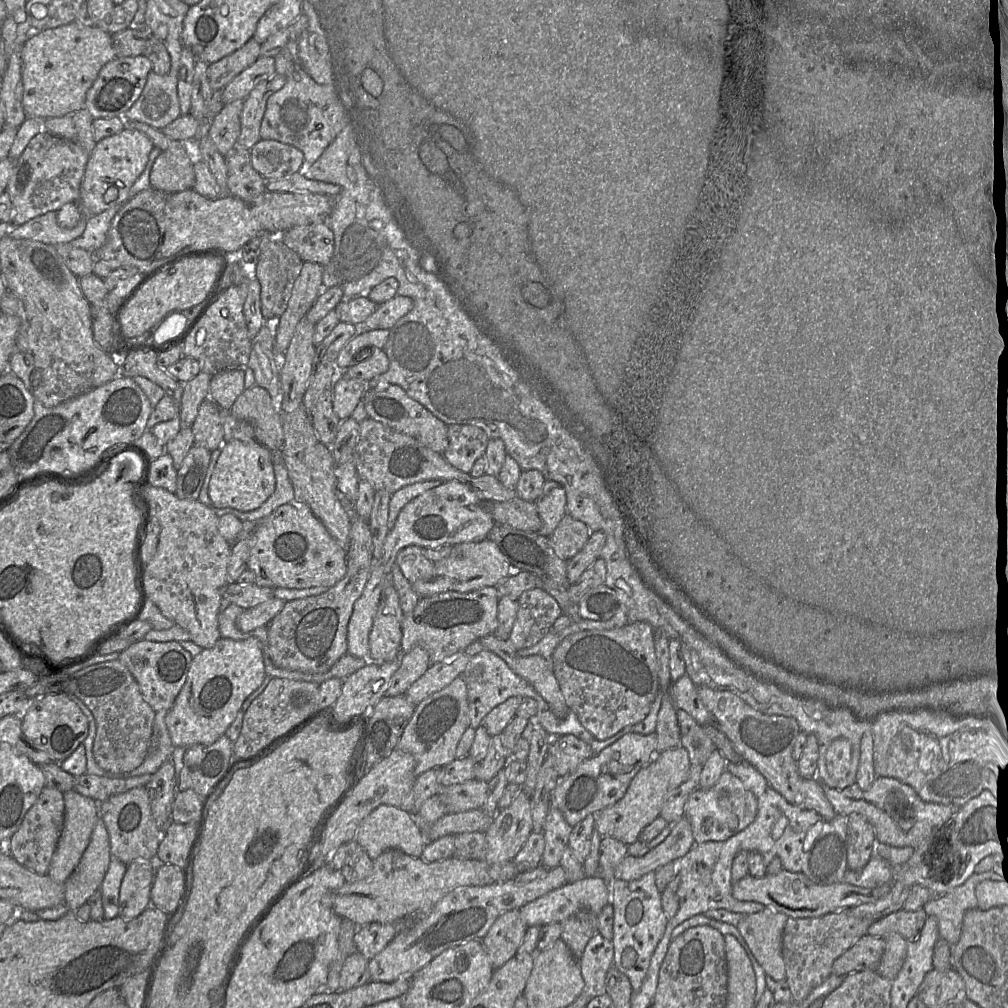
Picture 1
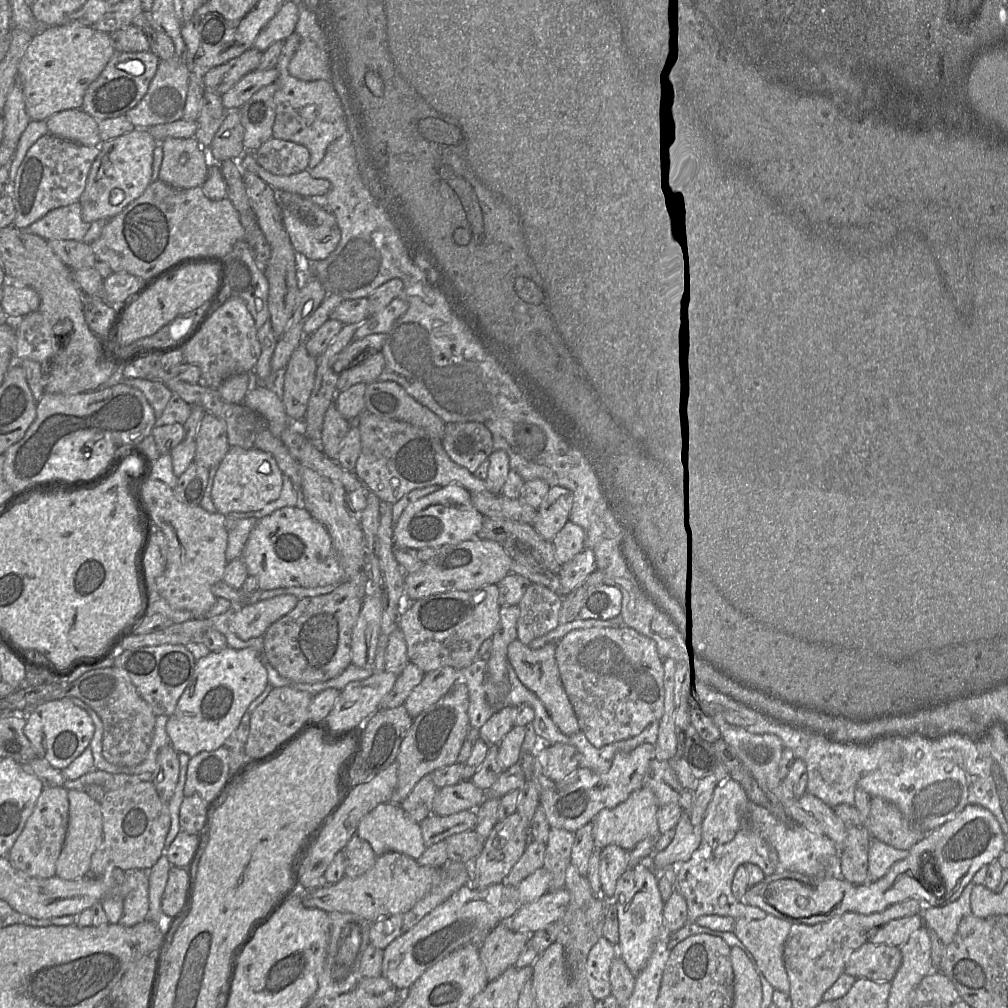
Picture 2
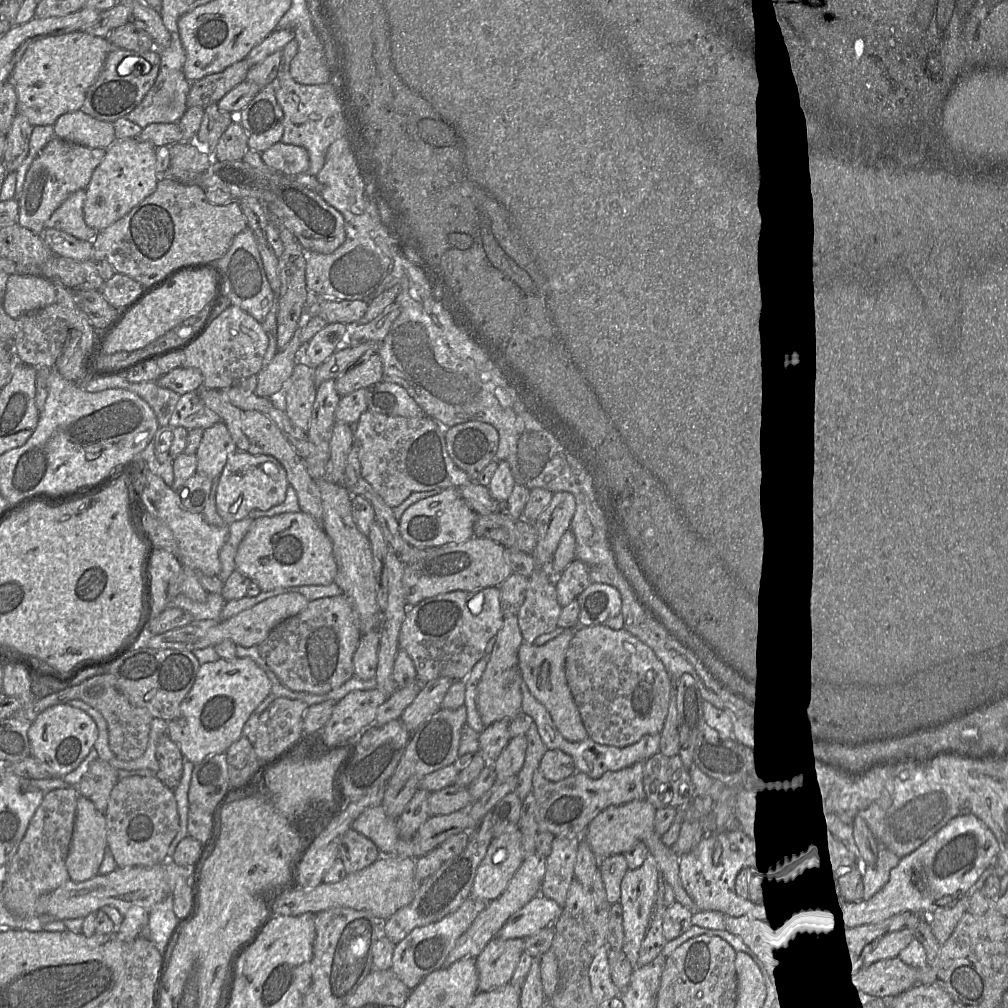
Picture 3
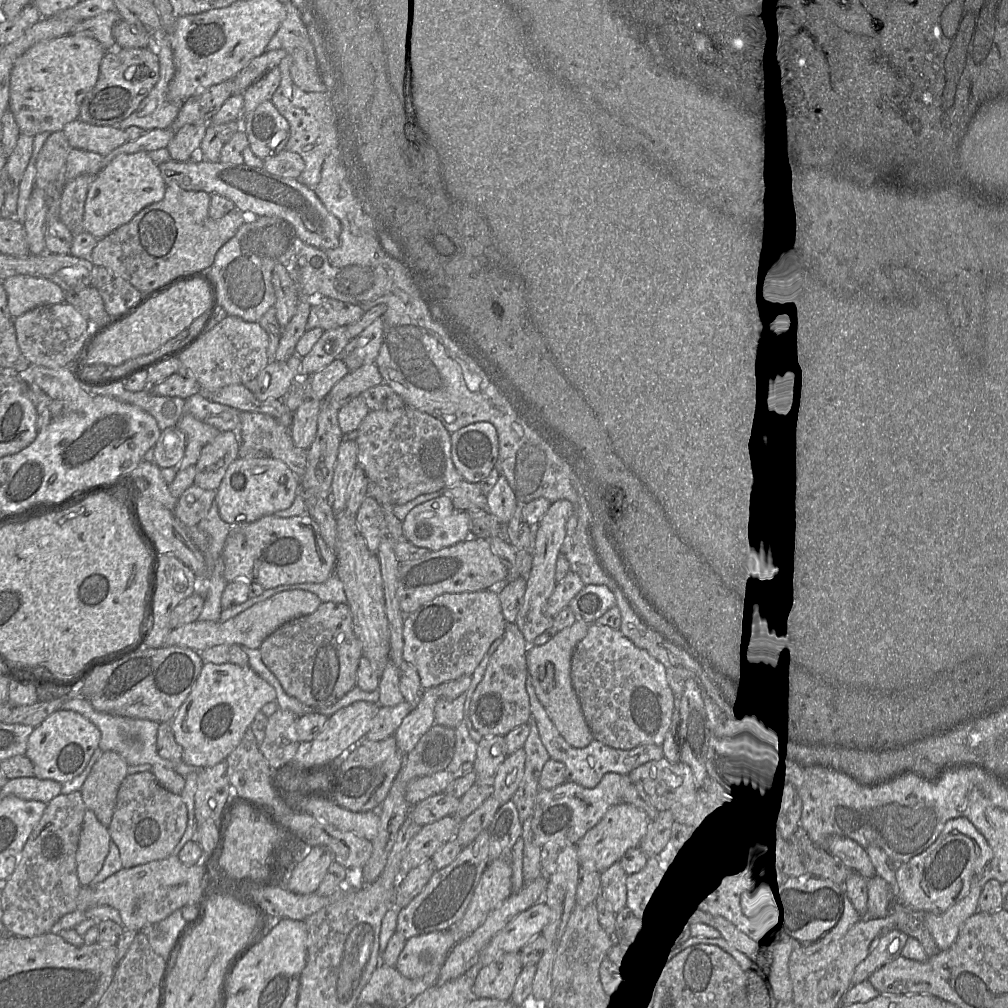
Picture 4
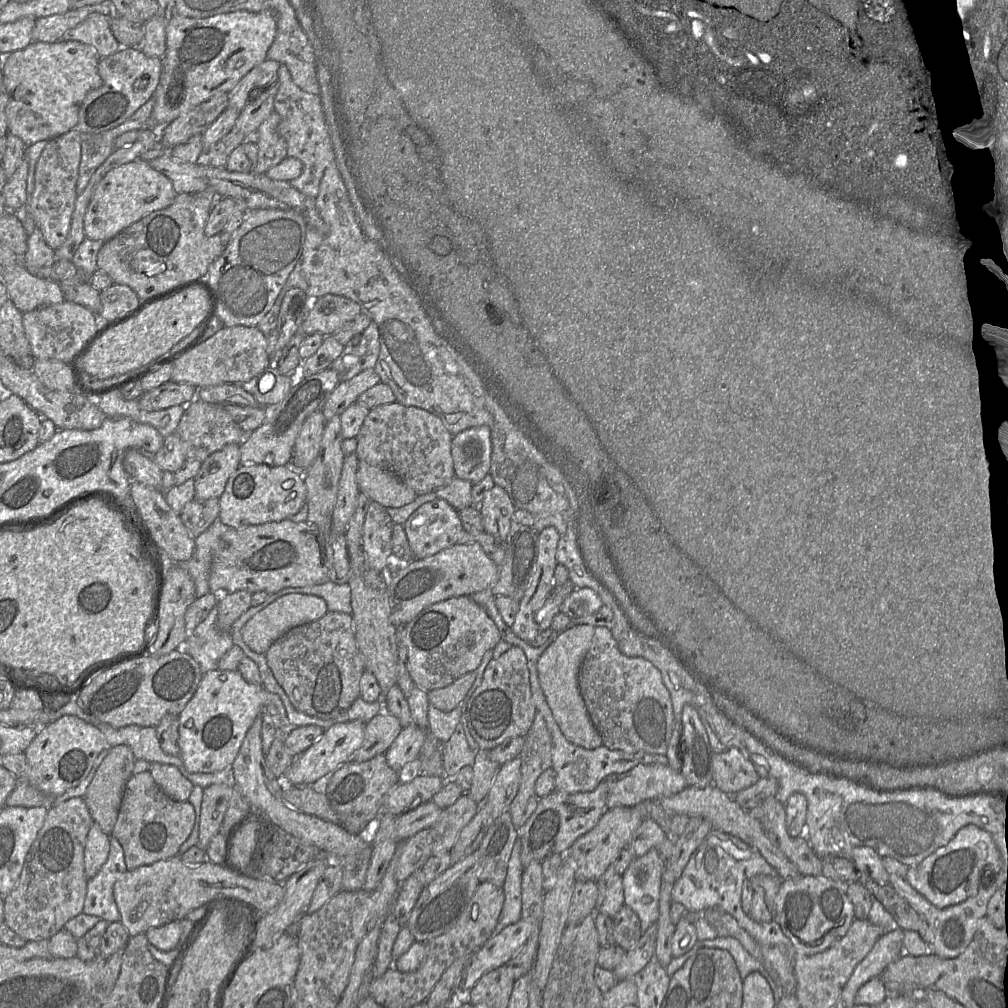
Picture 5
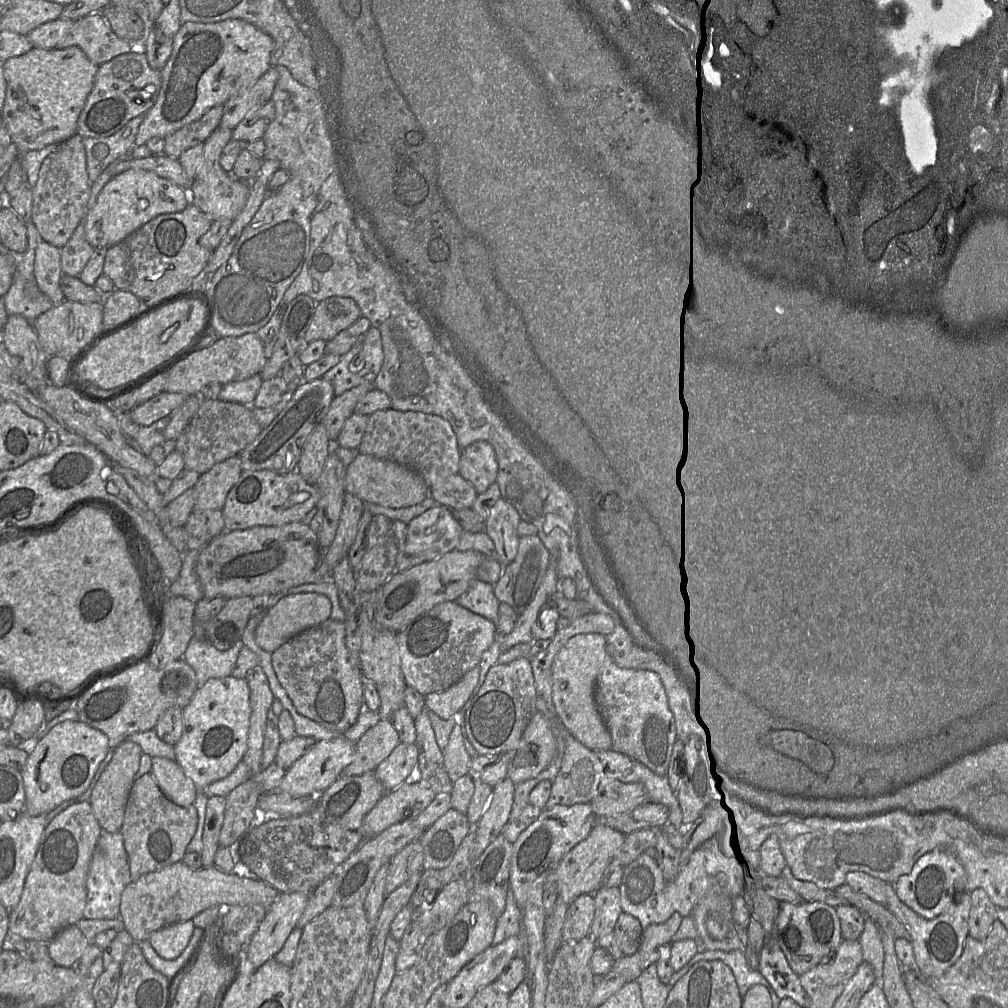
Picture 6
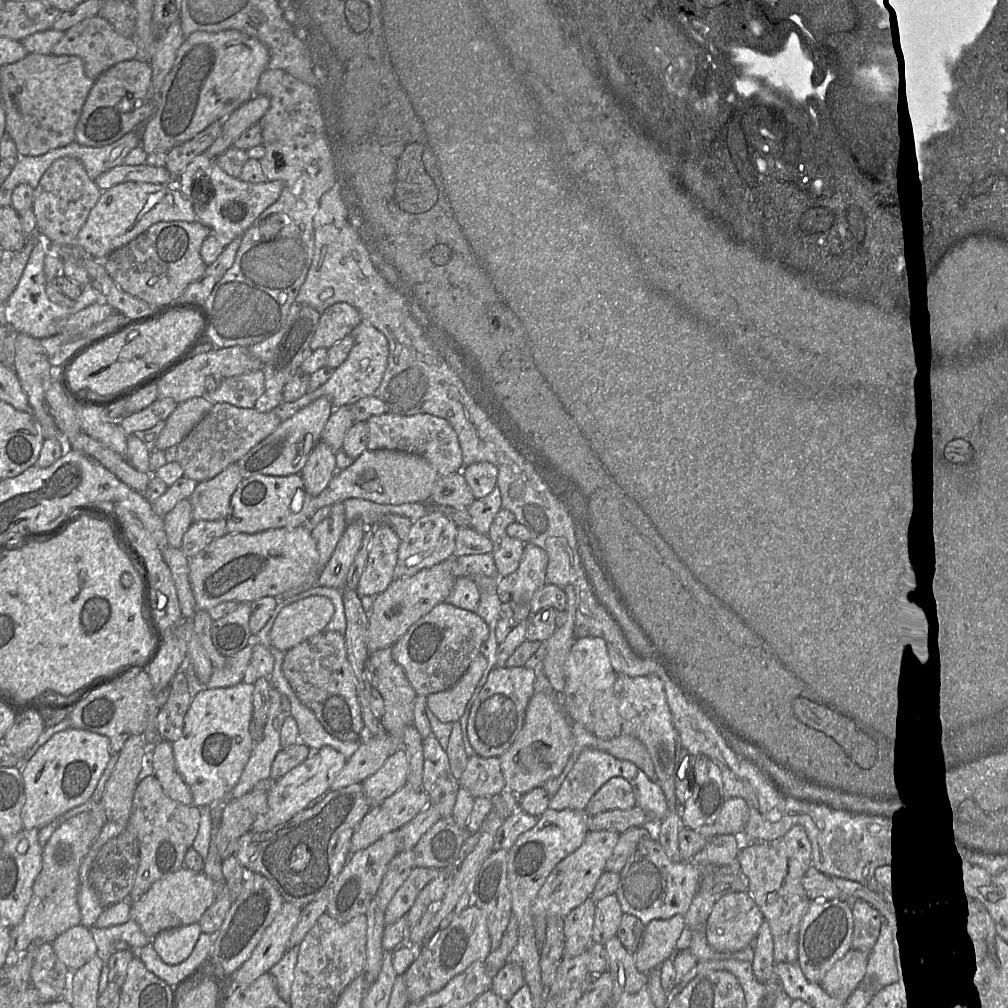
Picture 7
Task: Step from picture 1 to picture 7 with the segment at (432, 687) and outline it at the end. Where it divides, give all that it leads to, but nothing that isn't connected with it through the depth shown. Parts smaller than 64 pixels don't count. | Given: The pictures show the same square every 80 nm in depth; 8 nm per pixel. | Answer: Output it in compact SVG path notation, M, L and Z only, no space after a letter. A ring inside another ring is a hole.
M400 747L376 773L362 782L363 792L371 808L407 784L408 770L406 751Z

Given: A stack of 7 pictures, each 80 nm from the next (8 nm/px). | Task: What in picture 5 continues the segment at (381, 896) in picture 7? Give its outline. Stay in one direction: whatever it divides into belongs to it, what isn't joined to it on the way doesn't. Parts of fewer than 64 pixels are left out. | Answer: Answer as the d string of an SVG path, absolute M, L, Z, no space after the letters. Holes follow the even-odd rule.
M433 827L419 831L414 836L400 843L395 877L398 883L415 874L432 855Z

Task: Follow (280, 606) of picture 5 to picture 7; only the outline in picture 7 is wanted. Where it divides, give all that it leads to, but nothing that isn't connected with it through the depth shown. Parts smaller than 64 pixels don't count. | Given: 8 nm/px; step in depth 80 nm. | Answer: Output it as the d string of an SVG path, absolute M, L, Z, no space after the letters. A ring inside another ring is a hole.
M309 596L281 609L270 630L270 644L286 652L327 629L334 614L331 600Z

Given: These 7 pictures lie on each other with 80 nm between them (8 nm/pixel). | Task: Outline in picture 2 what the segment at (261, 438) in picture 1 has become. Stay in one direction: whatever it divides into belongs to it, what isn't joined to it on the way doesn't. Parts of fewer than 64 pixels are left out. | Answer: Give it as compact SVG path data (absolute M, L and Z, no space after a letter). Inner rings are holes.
M259 384L246 393L243 404L267 420L269 429L275 437L281 437L285 428L293 423L286 415L284 404L276 388Z

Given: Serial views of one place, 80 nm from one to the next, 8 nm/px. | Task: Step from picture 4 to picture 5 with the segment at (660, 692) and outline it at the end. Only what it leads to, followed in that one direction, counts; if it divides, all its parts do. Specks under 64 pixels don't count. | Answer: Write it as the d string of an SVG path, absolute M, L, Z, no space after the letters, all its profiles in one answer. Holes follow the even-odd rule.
M595 627L590 648L580 667L578 684L590 718L602 736L603 746L627 753L666 755L674 726L674 713L671 696L662 675L648 660L621 653L608 628Z

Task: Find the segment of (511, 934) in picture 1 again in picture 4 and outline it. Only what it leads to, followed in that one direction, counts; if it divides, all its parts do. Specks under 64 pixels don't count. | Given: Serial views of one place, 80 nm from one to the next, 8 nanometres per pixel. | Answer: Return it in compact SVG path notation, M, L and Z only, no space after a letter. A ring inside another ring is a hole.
M505 953L484 966L474 978L473 997L510 1000L522 965L519 953Z

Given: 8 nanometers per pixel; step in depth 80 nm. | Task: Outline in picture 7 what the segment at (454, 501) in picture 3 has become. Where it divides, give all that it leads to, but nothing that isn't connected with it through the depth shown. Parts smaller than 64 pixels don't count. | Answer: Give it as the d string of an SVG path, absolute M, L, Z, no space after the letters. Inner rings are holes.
M438 510L429 511L426 515L413 521L407 537L401 541L399 546L394 579L413 576L425 568L453 557L458 529L450 518Z

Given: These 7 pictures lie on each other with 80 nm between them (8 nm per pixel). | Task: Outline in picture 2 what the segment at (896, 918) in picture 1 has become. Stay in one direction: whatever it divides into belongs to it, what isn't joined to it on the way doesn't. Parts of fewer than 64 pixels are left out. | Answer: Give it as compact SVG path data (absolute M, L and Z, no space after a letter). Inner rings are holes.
M921 914L896 919L877 928L873 932L870 941L876 944L901 947L908 941L911 934L919 930L923 925L925 924Z

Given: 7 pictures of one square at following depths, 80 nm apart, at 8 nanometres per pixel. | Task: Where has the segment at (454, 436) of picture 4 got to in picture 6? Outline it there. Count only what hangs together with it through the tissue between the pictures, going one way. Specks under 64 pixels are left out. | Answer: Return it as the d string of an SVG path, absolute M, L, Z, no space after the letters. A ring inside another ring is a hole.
M477 441L461 450L458 473L469 481L477 493L485 492L496 481L498 463L493 446L486 441Z

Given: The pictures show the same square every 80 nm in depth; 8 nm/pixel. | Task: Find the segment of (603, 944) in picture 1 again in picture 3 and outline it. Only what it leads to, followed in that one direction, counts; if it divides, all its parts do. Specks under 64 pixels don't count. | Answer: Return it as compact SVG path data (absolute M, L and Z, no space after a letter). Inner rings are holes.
M606 944L595 954L589 967L589 979L593 997L598 1003L609 1000L620 994L620 990L613 983L610 966L608 963L608 952L610 947Z

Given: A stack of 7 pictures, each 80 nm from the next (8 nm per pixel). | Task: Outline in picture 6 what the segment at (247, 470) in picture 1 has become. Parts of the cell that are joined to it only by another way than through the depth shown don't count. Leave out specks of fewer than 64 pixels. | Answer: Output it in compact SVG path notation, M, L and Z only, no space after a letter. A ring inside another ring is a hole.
M271 470L242 471L238 481L229 491L222 509L225 531L302 522L316 507L319 498L318 488L309 485L298 471L286 474Z

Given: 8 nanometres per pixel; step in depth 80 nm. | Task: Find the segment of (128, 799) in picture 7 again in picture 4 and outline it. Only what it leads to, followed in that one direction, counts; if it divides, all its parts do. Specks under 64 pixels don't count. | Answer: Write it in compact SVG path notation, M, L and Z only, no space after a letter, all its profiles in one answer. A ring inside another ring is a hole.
M104 752L80 790L86 808L107 828L112 821L119 787L128 775L128 766L119 753Z

